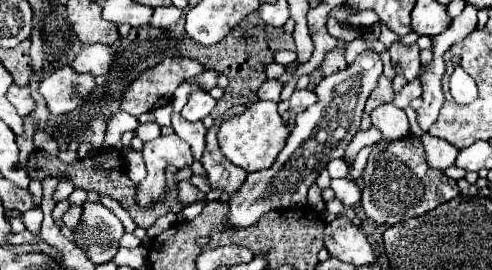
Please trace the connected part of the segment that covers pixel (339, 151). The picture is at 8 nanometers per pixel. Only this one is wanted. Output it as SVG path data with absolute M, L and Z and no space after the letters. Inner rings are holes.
M367 48L345 70L325 76L315 88L317 102L297 114L295 126L287 138L285 148L279 152L275 164L267 170L249 174L243 188L229 198L229 216L227 216L229 226L245 228L257 222L269 210L305 204L307 190L317 180L319 172L333 158L343 158L345 148L359 132L359 122L363 116L365 102L371 90L377 86L381 74L383 74L383 64L379 54Z

